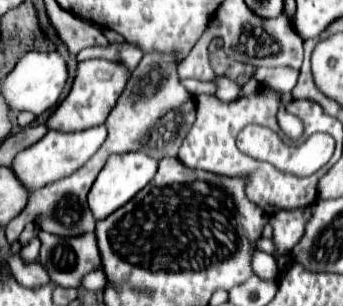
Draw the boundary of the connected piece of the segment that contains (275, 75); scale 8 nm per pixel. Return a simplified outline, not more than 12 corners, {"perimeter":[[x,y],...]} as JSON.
{"perimeter":[[256,67],[252,77],[282,93],[290,93],[298,71],[288,67]]}

